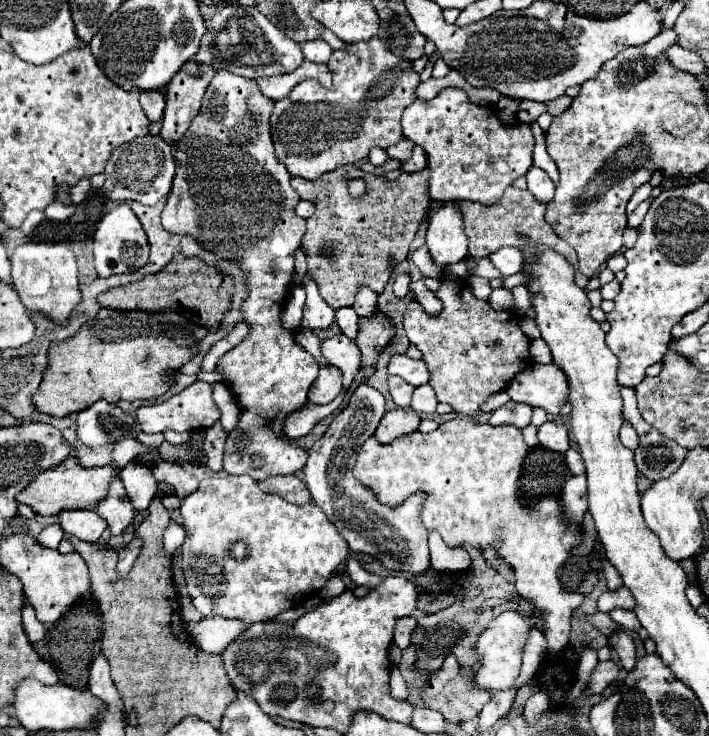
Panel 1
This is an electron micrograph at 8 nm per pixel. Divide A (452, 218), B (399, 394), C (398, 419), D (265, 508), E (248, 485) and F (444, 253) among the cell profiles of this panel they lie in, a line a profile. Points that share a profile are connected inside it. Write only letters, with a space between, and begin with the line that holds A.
A F
B
C
D E

